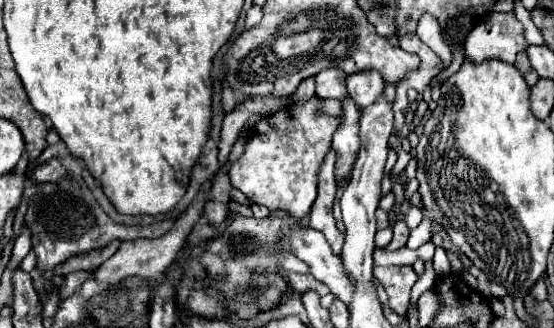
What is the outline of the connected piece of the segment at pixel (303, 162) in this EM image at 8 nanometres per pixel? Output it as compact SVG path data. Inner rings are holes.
M319 97L303 107L287 107L263 117L247 141L245 153L229 169L231 185L243 191L253 203L269 209L289 211L297 221L305 217L317 195L315 173L323 155L331 149L331 137L339 125L339 117L319 113Z

